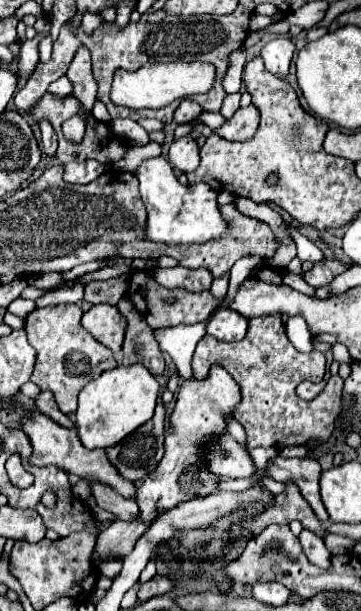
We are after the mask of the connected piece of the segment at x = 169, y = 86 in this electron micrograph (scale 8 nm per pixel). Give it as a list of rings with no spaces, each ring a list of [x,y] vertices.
[[[151,62],[137,72],[118,69],[113,78],[111,101],[127,108],[163,108],[177,98],[205,94],[215,84],[215,66],[209,62]]]

